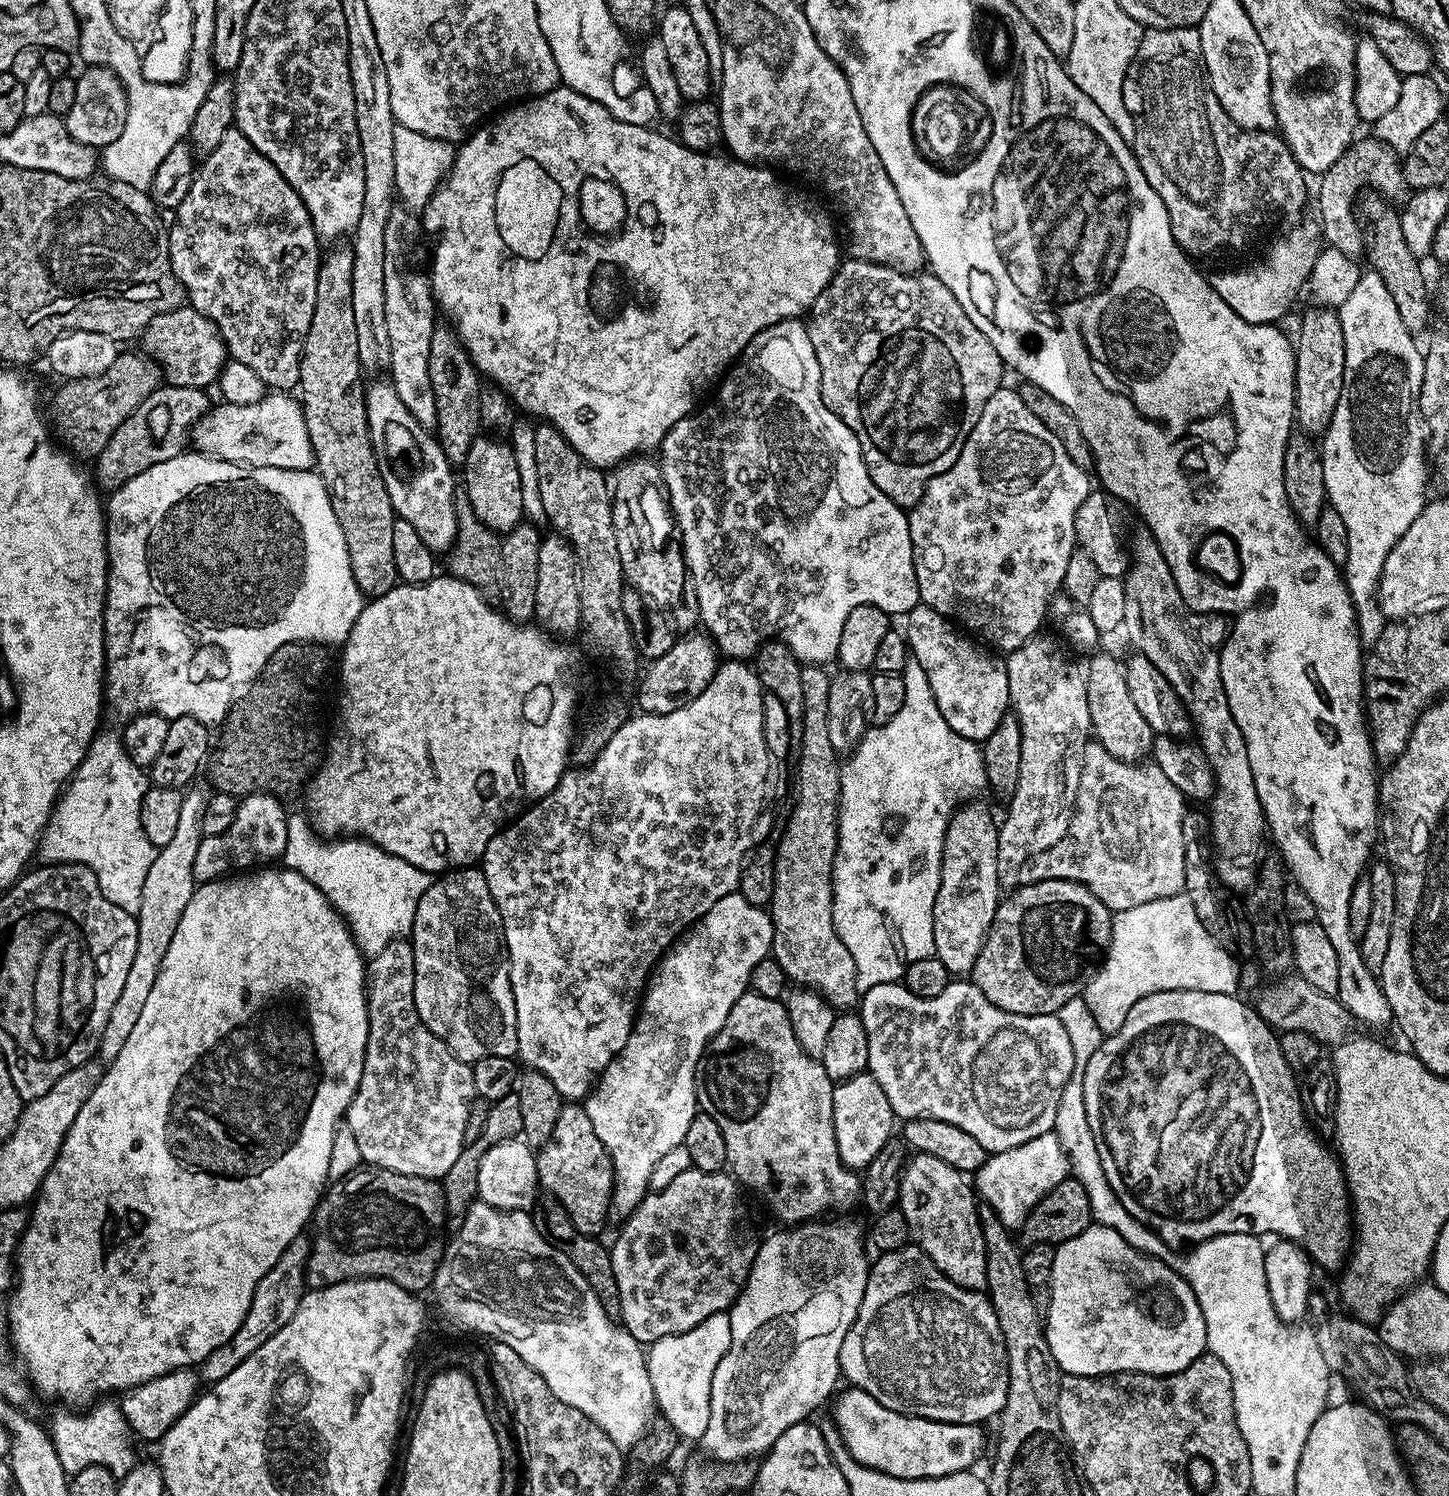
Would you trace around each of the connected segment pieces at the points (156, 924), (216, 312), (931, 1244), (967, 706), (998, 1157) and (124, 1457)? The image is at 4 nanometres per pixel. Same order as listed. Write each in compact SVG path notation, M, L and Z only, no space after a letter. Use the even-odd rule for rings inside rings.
M192 786L184 792L182 815L178 817L178 831L173 840L158 849L150 870L146 870L146 882L142 882L142 898L140 910L135 913L138 922L138 950L134 953L134 963L126 973L126 983L122 985L122 994L118 1002L114 1002L114 1010L110 1010L110 1018L106 1021L106 1030L102 1030L98 1056L101 1061L111 1062L118 1058L126 1038L134 1031L134 1025L142 1015L146 997L154 987L154 978L158 978L162 967L162 958L166 958L166 950L170 950L170 941L174 939L174 930L178 930L178 921L182 919L182 910L186 910L186 902L190 902L192 892L198 881L194 878L194 854L198 854L198 846L202 839L200 819L206 810L209 793Z
M233 126L214 151L203 157L190 194L174 209L174 216L176 221L168 228L168 249L187 303L214 322L229 357L250 366L269 389L288 390L291 384L299 385L300 359L318 294L322 241L294 186Z
M913 1155L904 1164L899 1175L898 1207L906 1218L915 1247L922 1249L929 1256L943 1276L949 1276L959 1288L987 1289L986 1246L982 1242L978 1196L965 1173L959 1172L954 1166L946 1166L946 1162L933 1156Z
M921 602L910 609L906 621L911 655L920 663L924 678L930 682L930 690L942 718L946 718L958 735L982 742L1009 711L1007 667L1001 661L999 664L994 657L979 652L967 640L969 637L958 631L953 621L938 614L929 604Z
M1051 1131L1038 1138L1030 1138L1030 1142L1022 1146L991 1153L974 1173L974 1188L979 1199L991 1206L1000 1221L1009 1230L1016 1230L1027 1220L1034 1206L1038 1206L1038 1202L1046 1198L1054 1186L1069 1179L1069 1176L1068 1154L1060 1145L1055 1131Z
M101 1399L87 1410L81 1411L84 1412L81 1416L76 1410L60 1411L64 1412L56 1412L52 1416L50 1435L56 1443L58 1462L62 1462L65 1472L71 1474L87 1468L103 1468L112 1473L113 1477L123 1478L131 1468L136 1467L138 1457L132 1449L133 1437L130 1435L124 1411L115 1399Z

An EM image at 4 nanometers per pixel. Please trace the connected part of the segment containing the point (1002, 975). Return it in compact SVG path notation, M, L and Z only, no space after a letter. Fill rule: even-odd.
M1047 880L1046 882L1038 882L1037 884L1020 884L1015 890L1009 891L1001 899L999 906L997 906L994 922L990 922L990 930L978 950L978 958L972 967L970 979L972 983L978 986L978 990L982 990L982 994L986 994L986 998L990 998L990 1002L994 1002L994 1006L998 1006L1010 1014L1050 1016L1059 1013L1060 1008L1066 1006L1066 1002L1077 999L1083 993L1087 984L1095 978L1097 969L1102 963L1102 957L1111 944L1113 915L1113 912L1102 901L1094 898L1094 894L1086 886L1082 886L1078 882Z

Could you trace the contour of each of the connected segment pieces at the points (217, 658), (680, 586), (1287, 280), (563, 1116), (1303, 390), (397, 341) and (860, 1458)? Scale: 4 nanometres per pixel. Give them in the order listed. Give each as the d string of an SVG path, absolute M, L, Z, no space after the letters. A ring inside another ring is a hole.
M188 450L170 458L170 462L158 462L150 466L150 470L142 470L142 474L130 478L130 482L109 496L112 497L106 500L108 593L104 603L104 699L107 707L112 707L113 714L121 716L124 722L145 714L187 714L209 726L223 725L237 693L255 680L274 650L301 642L340 646L354 622L358 622L366 598L358 590L358 582L354 582L346 538L342 538L342 526L338 526L338 518L334 518L328 487L315 471L246 468Z
M637 454L625 460L615 472L616 484L614 480L610 499L614 538L618 538L618 558L622 558L624 579L641 592L649 605L670 614L677 629L687 634L700 624L698 594L684 561L684 545L680 543L659 463L651 455Z
M1315 227L1296 228L1285 240L1280 240L1268 252L1268 257L1253 268L1236 268L1233 272L1220 272L1211 277L1214 290L1238 314L1251 324L1276 324L1288 312L1288 306L1296 296L1296 291L1303 289L1316 261L1318 232Z
M579 1103L563 1105L549 1140L536 1152L536 1179L539 1187L570 1214L582 1234L601 1235L604 1219L610 1216L612 1206L612 1153L602 1146L598 1134L594 1134L594 1125Z
M1325 306L1309 307L1309 312L1300 320L1300 333L1294 336L1296 353L1296 415L1294 424L1299 431L1313 437L1319 437L1328 431L1334 418L1334 410L1338 406L1338 398L1342 398L1342 382L1346 370L1346 342L1342 338L1342 322L1333 309Z
M403 206L393 207L392 213L390 214L390 220L386 222L386 262L382 266L386 270L386 312L385 318L387 323L387 335L390 338L390 362L387 371L392 374L390 375L390 381L392 386L397 390L399 398L402 400L406 408L410 410L410 413L421 423L422 427L429 430L435 429L436 419L438 418L438 402L436 401L436 395L434 394L434 386L430 384L430 338L434 334L438 323L438 305L436 303L436 297L432 295L432 281L427 275L424 276L419 272L418 269L408 269L408 260L404 257L404 243L407 242L408 236L404 233L404 228L408 228L412 224L413 213L409 209Z
M848 1386L845 1389L844 1393L841 1391L835 1397L835 1400L837 1399L836 1409L830 1412L830 1416L836 1421L846 1450L862 1466L885 1472L894 1478L903 1480L933 1480L939 1476L969 1471L973 1467L972 1463L979 1458L980 1451L984 1448L983 1431L985 1429L981 1425L951 1424L921 1416L907 1416L882 1406L882 1402L870 1398L870 1394L866 1394L860 1388Z

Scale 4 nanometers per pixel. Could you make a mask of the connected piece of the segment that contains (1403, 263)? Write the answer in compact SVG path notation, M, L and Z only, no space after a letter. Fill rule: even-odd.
M1378 194L1365 196L1368 197L1364 200L1362 220L1366 225L1366 257L1372 263L1371 271L1386 282L1386 290L1390 290L1390 298L1394 298L1394 306L1398 309L1403 326L1413 336L1419 336L1430 320L1428 284L1420 273L1421 261L1406 246L1406 238L1402 238L1397 209L1392 209L1395 207Z

